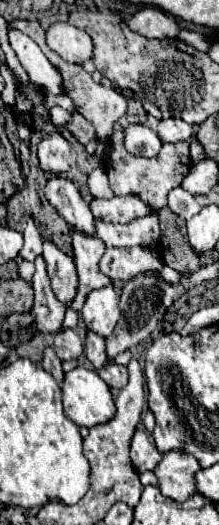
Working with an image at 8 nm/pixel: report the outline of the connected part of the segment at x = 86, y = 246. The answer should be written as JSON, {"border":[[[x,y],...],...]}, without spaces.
{"border":[[[71,233],[73,235],[73,259],[77,265],[77,273],[79,273],[79,289],[77,289],[77,297],[71,305],[71,309],[81,311],[85,297],[93,291],[93,289],[101,289],[105,285],[113,285],[113,281],[109,277],[105,277],[105,273],[101,273],[99,269],[99,261],[105,253],[105,245],[101,239],[97,237],[87,237],[83,233]]]}

